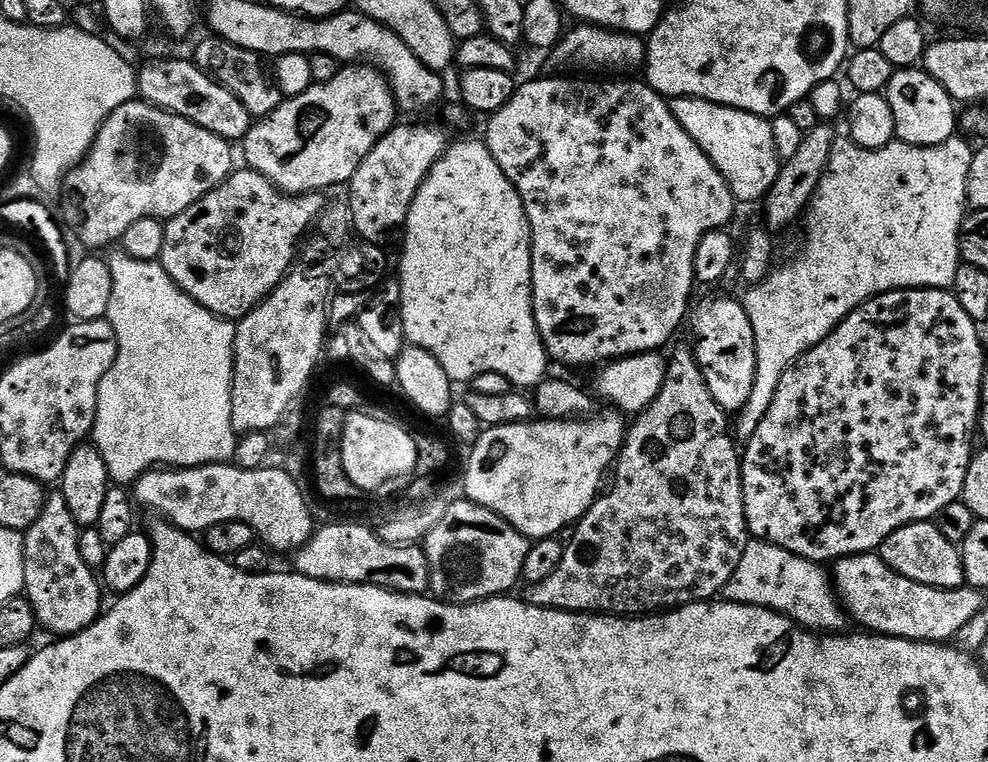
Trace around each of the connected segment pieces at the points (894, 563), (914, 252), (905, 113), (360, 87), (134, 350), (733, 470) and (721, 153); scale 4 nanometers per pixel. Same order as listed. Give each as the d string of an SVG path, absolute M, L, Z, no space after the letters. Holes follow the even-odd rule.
M931 520L914 522L902 526L902 530L894 530L890 538L878 550L882 559L898 574L910 578L914 582L922 582L922 586L934 586L954 590L965 587L964 558L961 549Z
M850 138L837 139L828 159L828 168L825 170L823 178L820 179L820 184L816 188L816 194L813 196L811 205L806 212L808 241L801 246L800 253L785 268L780 270L778 268L776 271L773 271L764 283L749 287L747 289L748 293L742 296L742 303L748 315L750 340L754 345L754 371L750 376L746 406L734 420L734 436L737 441L747 442L754 434L754 430L758 430L758 422L762 422L762 418L766 418L766 410L770 410L770 402L774 402L774 394L778 394L778 382L782 382L782 374L786 374L788 367L796 363L796 359L799 356L803 356L805 352L811 350L818 342L825 340L855 308L861 308L868 300L881 296L884 292L894 292L897 288L951 289L962 263L960 259L960 244L948 244L948 248L888 248L888 244L892 244L892 240L888 240L888 236L892 236L892 228L900 228L900 188L904 188L904 184L900 184L900 148L891 148L887 144L878 150L870 150L869 148L858 146ZM888 152L896 152L896 160L892 160L892 156L888 156ZM840 208L845 208L848 211L848 228L840 228Z
M923 67L897 68L886 89L894 110L896 140L910 146L940 146L958 132L958 104Z
M344 66L333 80L325 84L313 83L306 94L281 99L278 110L257 119L242 141L247 167L262 174L268 181L290 196L305 192L323 193L335 184L347 185L362 166L366 154L397 123L398 109L392 87L384 73L376 66Z
M117 254L108 260L112 271L112 297L106 317L111 324L116 341L118 354L111 370L102 378L98 390L98 410L96 411L96 427L92 430L91 439L94 447L102 454L108 467L109 477L117 485L128 486L137 480L142 473L157 466L169 468L201 468L204 464L222 464L231 461L236 454L238 433L232 426L232 347L236 341L236 324L215 316L206 310L197 300L192 300L166 274L163 264L159 262L142 262L123 254Z
M691 347L680 348L671 357L670 355L666 360L666 367L664 370L664 385L662 390L658 394L658 398L654 398L654 402L645 412L639 413L635 417L636 420L631 421L630 427L627 429L624 437L624 447L620 449L620 455L614 465L614 476L616 472L616 485L609 490L605 491L590 507L588 507L588 513L581 518L581 520L575 525L574 531L576 533L572 536L572 541L567 541L564 553L562 554L562 562L558 562L558 570L554 570L554 574L550 574L550 578L546 578L546 582L538 582L531 585L527 589L528 596L526 595L527 603L538 606L539 608L549 608L550 610L558 610L559 612L582 612L585 614L607 614L609 616L646 616L649 614L659 614L667 612L674 608L681 608L687 604L695 604L697 602L707 602L713 598L719 597L723 593L726 582L730 582L730 574L734 574L734 570L738 570L738 562L742 562L742 554L746 554L746 546L750 539L750 533L748 531L748 523L746 522L746 506L744 505L744 487L742 486L742 478L740 477L740 469L742 467L742 456L736 447L738 447L737 441L734 439L733 433L730 431L729 417L720 409L718 402L714 402L714 398L710 394L710 390L706 386L704 381L704 375L700 369L700 363L696 361L696 353Z
M677 96L671 101L671 105L674 118L678 118L682 130L686 130L686 134L690 134L690 138L694 138L698 146L702 146L702 150L711 158L720 173L730 182L740 180L741 189L739 188L739 191L742 196L742 191L744 191L746 199L756 200L756 202L763 201L774 186L782 163L781 153L776 150L771 123L763 116L749 116L748 113L737 108L727 108L709 100L695 100L693 96Z

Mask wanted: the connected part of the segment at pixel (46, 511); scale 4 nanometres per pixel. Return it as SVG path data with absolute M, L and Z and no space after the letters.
M59 490L49 495L42 510L42 518L34 522L24 533L24 553L26 554L26 582L23 595L32 604L36 623L41 629L53 632L53 637L76 636L100 619L100 592L102 584L97 573L86 566L82 554L78 554L80 525L74 522L70 506Z

